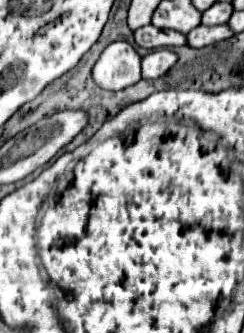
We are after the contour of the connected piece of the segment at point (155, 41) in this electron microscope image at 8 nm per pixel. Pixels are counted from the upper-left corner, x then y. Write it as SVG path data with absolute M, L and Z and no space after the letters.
M152 24L138 28L134 32L134 38L142 48L174 48L186 44L186 34L180 34L176 30L160 30Z

